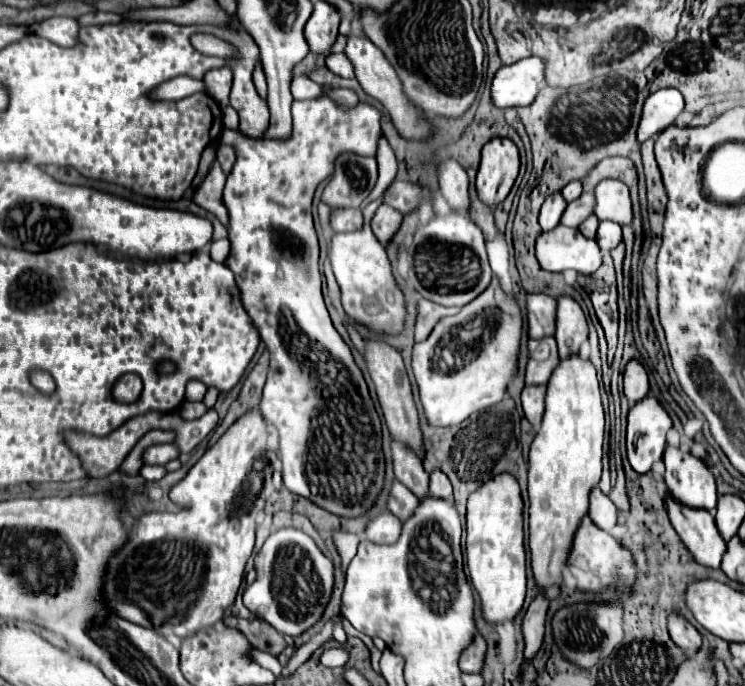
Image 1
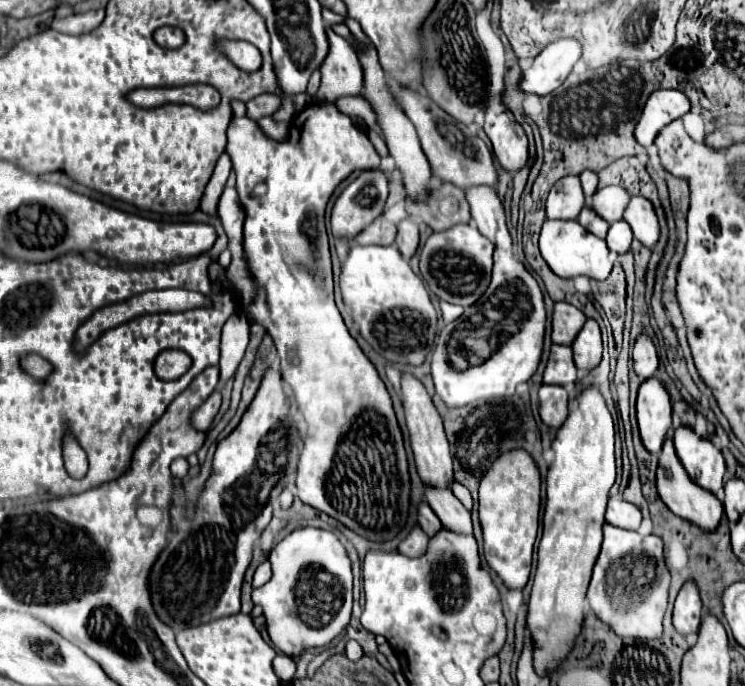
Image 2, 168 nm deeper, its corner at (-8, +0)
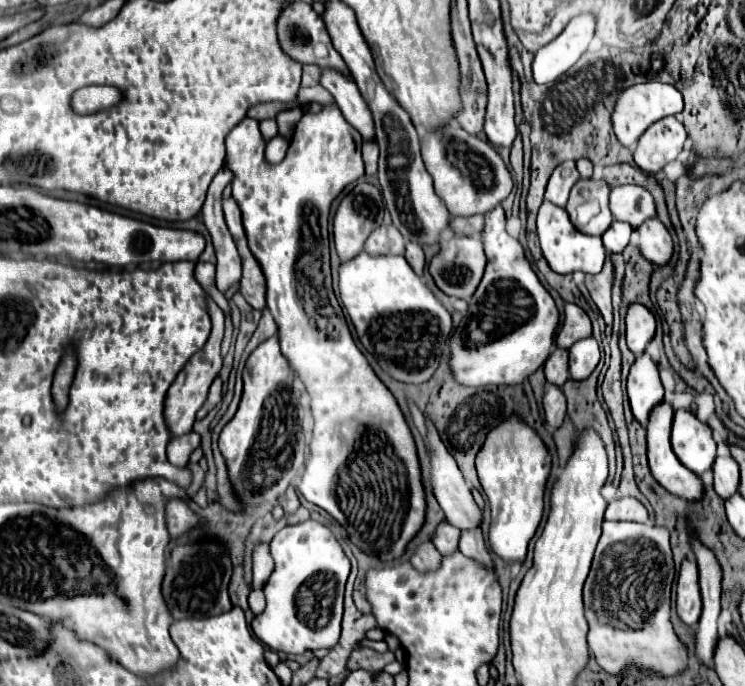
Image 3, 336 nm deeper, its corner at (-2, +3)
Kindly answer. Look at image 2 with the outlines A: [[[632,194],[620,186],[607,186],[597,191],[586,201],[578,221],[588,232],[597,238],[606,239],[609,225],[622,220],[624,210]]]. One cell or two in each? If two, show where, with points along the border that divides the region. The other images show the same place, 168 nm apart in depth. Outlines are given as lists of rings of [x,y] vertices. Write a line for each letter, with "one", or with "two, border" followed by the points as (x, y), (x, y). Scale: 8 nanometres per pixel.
A: two, border (586, 207), (591, 208), (609, 224)

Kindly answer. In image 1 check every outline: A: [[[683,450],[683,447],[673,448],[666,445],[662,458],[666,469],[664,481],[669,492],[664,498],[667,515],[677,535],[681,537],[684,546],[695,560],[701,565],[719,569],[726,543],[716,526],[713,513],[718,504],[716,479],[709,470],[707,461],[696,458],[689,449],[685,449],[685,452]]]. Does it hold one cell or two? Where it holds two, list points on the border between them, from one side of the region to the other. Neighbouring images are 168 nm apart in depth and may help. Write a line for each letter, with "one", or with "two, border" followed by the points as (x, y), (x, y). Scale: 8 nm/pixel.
A: two, border (669, 493), (680, 503), (693, 507), (703, 507), (712, 512)

